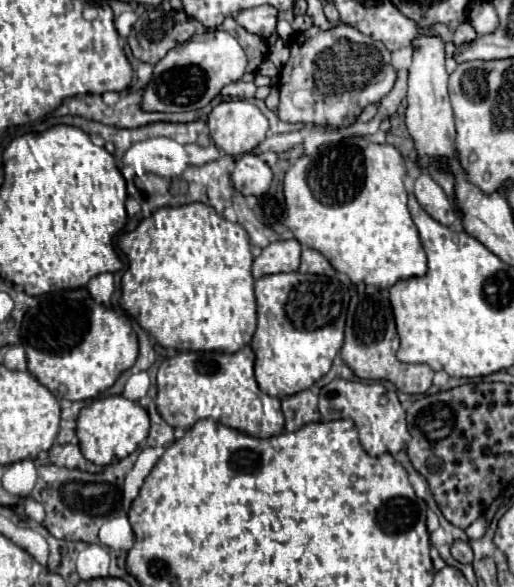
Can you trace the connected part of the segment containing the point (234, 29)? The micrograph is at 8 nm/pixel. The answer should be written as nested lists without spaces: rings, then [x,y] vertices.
[[[227,18],[223,24],[221,24],[221,30],[229,32],[233,38],[237,38],[237,42],[241,44],[241,48],[245,50],[247,58],[249,58],[249,66],[247,70],[249,72],[255,72],[257,66],[267,58],[269,54],[269,48],[267,48],[267,42],[263,38],[259,38],[257,34],[251,34],[247,32],[243,26],[239,26],[233,18]]]

